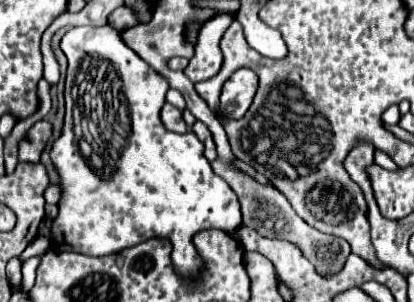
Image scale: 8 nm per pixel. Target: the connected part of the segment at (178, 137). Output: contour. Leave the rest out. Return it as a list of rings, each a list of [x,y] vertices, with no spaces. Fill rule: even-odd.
[[[80,26],[80,28],[72,28],[64,34],[62,42],[60,42],[62,52],[68,58],[68,76],[66,76],[66,118],[64,118],[64,130],[62,136],[54,142],[52,146],[52,162],[60,174],[60,184],[62,184],[62,198],[58,202],[58,216],[52,222],[52,248],[60,250],[60,252],[80,252],[80,254],[88,254],[88,256],[106,256],[112,252],[122,252],[124,248],[130,248],[138,242],[144,242],[148,238],[168,238],[174,246],[174,256],[172,256],[172,264],[176,274],[180,274],[182,278],[190,278],[192,282],[196,278],[200,278],[200,270],[204,270],[204,260],[200,258],[200,254],[196,252],[194,244],[192,244],[192,236],[198,230],[204,228],[220,228],[220,230],[234,230],[240,224],[240,204],[238,204],[238,196],[234,194],[234,190],[220,178],[214,174],[214,170],[210,168],[210,162],[204,158],[204,144],[196,138],[194,132],[186,132],[186,134],[176,134],[176,132],[168,132],[162,122],[160,122],[160,108],[164,106],[164,96],[168,92],[168,80],[156,72],[154,68],[150,68],[120,36],[120,32],[112,26]]]

